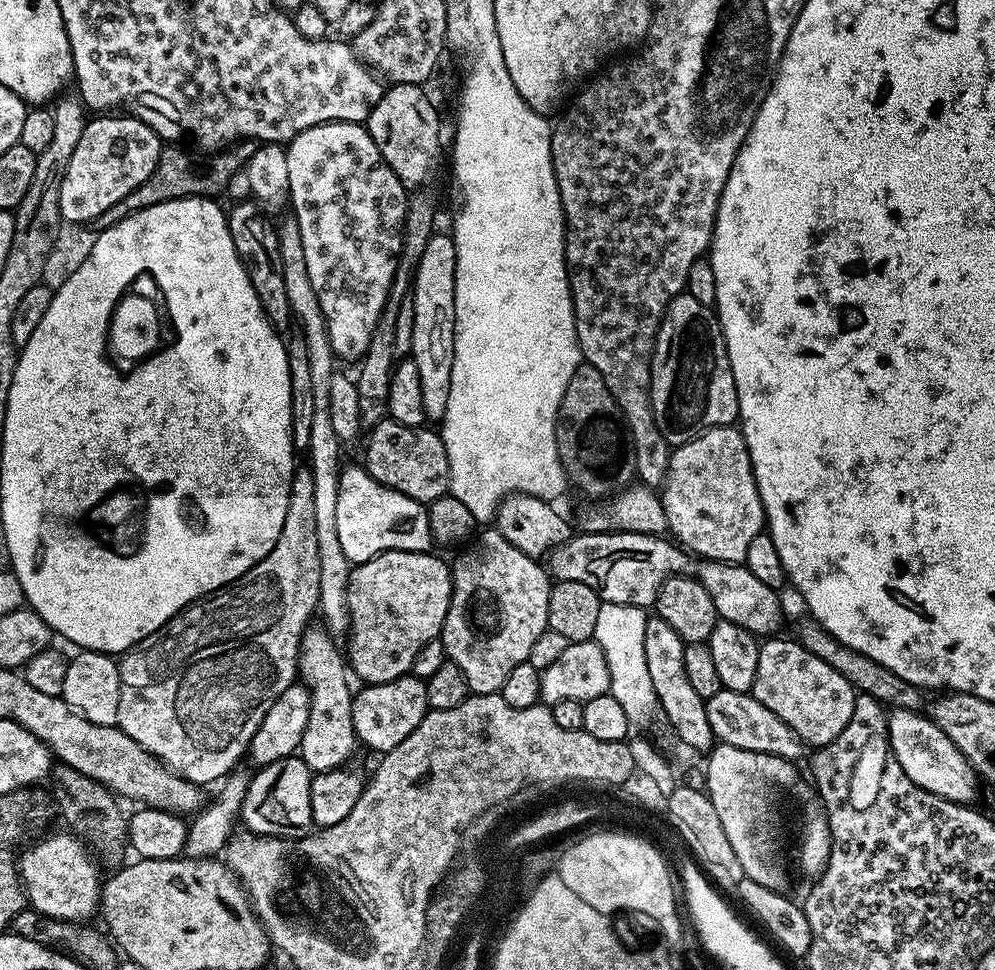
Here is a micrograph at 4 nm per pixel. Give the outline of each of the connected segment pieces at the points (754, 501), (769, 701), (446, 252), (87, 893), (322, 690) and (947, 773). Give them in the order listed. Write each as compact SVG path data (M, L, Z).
M721 426L685 440L688 441L681 448L672 448L668 476L662 485L668 529L693 557L704 556L705 561L719 560L721 564L744 564L750 542L766 528L744 435L739 427Z
M768 638L761 643L752 697L762 702L766 710L774 710L805 745L823 746L834 742L846 730L858 707L857 690L833 666L804 648L799 639L776 639Z
M435 234L422 252L417 264L414 293L411 297L414 306L414 328L411 355L418 358L420 379L427 382L429 393L447 389L451 374L454 318L454 280L456 278L456 251L451 235Z
M63 831L53 836L45 835L28 846L33 848L25 847L25 852L19 853L18 867L24 881L26 900L41 916L88 922L98 912L102 875L96 869L97 861L88 845L71 831Z
M309 626L304 629L304 637L300 639L300 658L298 661L299 679L308 688L310 694L310 722L306 722L306 730L302 734L302 742L298 749L299 756L313 773L333 772L336 768L345 767L348 759L358 749L356 731L352 729L352 698L354 688L348 685L348 672L344 669L344 660L340 657L340 648L335 644L333 633L323 627Z
M897 708L887 717L886 739L888 747L892 750L892 757L914 784L937 795L941 801L948 800L950 804L956 806L975 803L976 790L979 786L975 768L962 755L960 747L936 725L935 720L927 715L924 715L925 717L920 715L919 711Z

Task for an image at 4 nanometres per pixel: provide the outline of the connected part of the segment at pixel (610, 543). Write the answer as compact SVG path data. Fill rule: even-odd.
M594 531L587 535L573 535L568 543L554 549L547 557L546 568L556 580L586 582L586 586L599 592L605 604L633 604L645 610L651 609L666 577L683 573L688 564L685 549L663 535Z

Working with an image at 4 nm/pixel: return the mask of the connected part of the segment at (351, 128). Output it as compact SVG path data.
M319 124L289 140L286 149L290 208L302 230L306 270L322 306L328 341L339 359L359 361L371 344L398 270L409 189L390 170L364 124Z

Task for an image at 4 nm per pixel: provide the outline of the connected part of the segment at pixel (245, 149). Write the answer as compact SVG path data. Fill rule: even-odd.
M240 142L227 150L217 151L215 154L201 155L201 160L195 164L180 146L164 146L160 150L160 161L156 163L156 169L145 184L135 188L130 194L126 194L114 207L97 216L94 224L97 229L103 230L117 224L123 216L134 214L143 208L149 208L155 204L161 204L167 200L181 200L187 196L219 197L219 192L228 188L228 183L247 165L248 160L256 152L257 145L252 142ZM181 148L181 149L180 149Z

